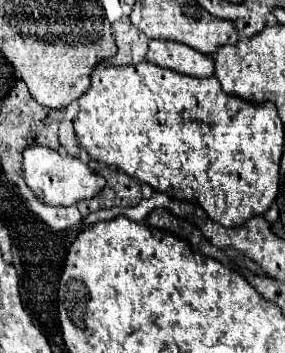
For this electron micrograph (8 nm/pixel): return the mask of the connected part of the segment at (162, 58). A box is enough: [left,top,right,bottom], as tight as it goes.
[145,41,215,77]

